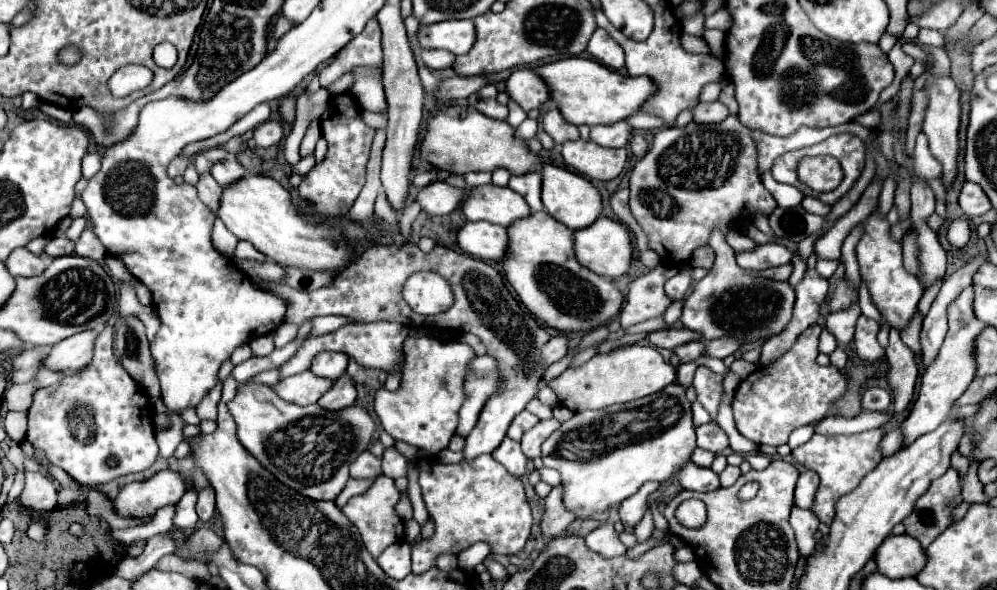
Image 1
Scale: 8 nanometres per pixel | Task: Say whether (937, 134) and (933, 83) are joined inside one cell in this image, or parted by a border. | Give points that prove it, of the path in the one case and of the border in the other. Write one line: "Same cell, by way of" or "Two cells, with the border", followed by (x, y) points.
Same cell, by way of (938, 109)

